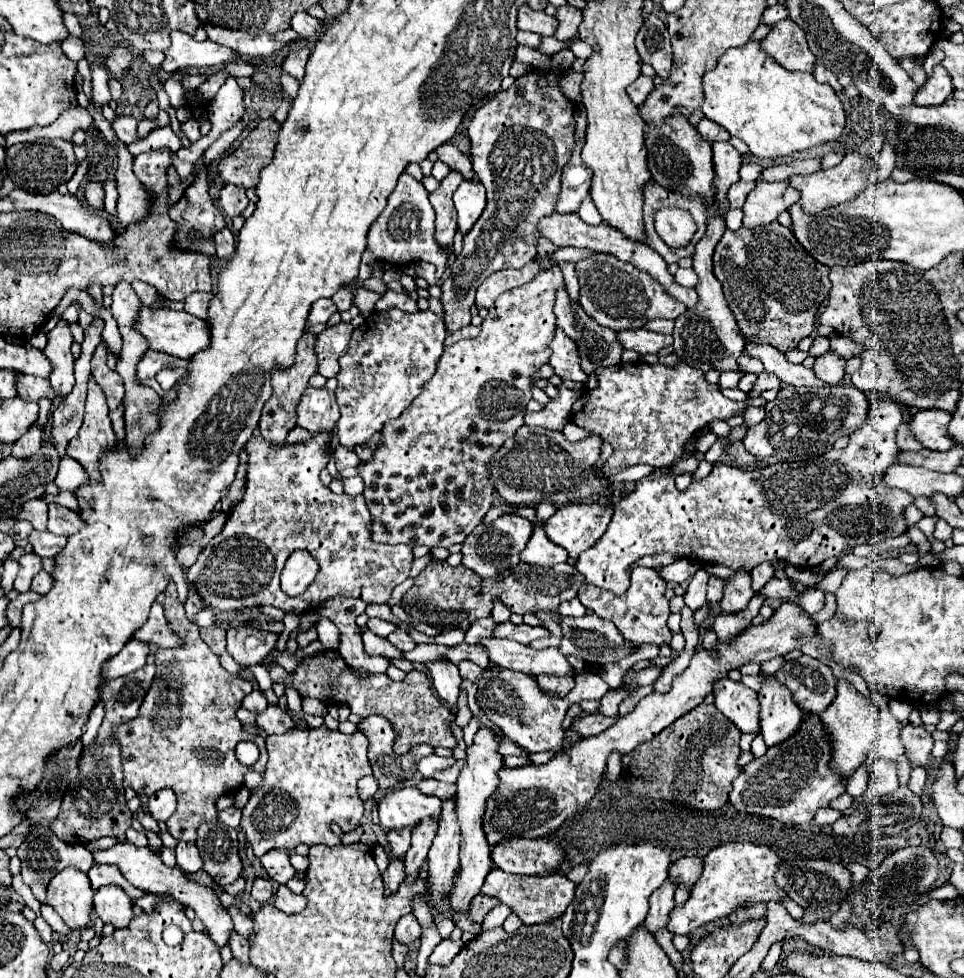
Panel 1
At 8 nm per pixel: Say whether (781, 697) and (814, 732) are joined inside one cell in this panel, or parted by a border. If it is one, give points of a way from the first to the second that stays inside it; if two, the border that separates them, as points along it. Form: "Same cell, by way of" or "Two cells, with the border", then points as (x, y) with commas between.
Two cells, with the border (768, 747), (780, 744), (783, 740), (790, 739), (792, 735), (795, 735), (795, 732), (799, 731), (800, 725), (803, 723), (804, 713)

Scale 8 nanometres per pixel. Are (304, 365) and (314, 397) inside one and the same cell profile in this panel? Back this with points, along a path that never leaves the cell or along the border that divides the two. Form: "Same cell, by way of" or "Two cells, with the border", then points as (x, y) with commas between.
Two cells, with the border (296, 425), (296, 409), (298, 408), (301, 398), (303, 397), (303, 392), (306, 392), (306, 389), (309, 385)

